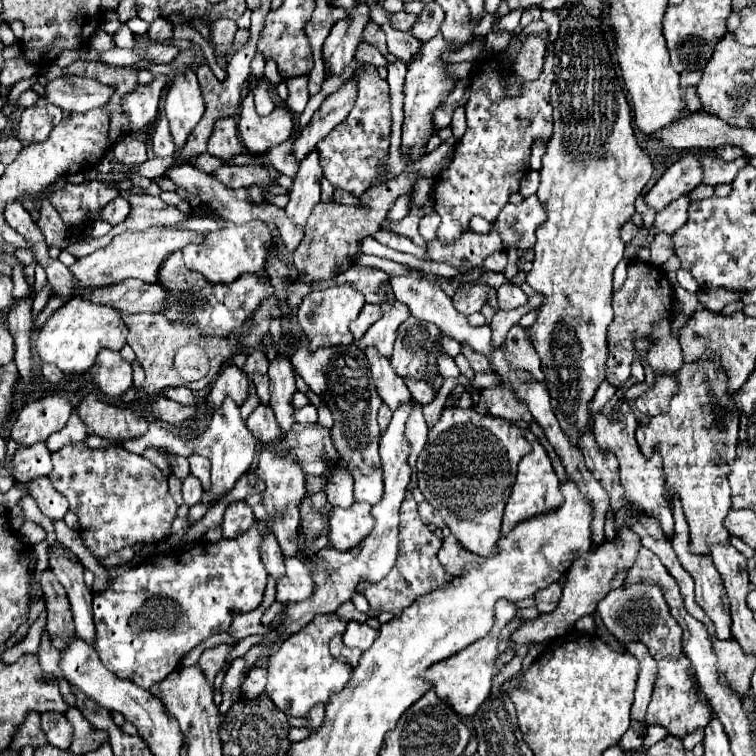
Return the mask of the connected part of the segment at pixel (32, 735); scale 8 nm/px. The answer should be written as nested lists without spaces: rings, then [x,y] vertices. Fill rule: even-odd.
[[[28,712],[24,722],[18,726],[18,730],[12,736],[10,748],[14,750],[14,744],[32,744],[32,746],[44,746],[46,744],[46,736],[40,728],[40,714],[38,712]]]

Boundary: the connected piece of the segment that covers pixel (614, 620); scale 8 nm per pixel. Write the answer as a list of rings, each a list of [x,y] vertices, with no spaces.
[[[632,584],[628,588],[616,588],[602,602],[598,604],[600,618],[604,626],[624,642],[644,642],[650,650],[650,654],[658,662],[658,676],[660,684],[654,686],[652,700],[646,712],[648,724],[662,724],[670,730],[672,736],[684,738],[686,734],[694,732],[698,726],[706,726],[710,722],[712,710],[710,706],[702,704],[696,696],[696,690],[690,680],[690,662],[682,654],[680,640],[682,640],[682,628],[672,618],[668,604],[662,596],[662,590],[652,584]]]

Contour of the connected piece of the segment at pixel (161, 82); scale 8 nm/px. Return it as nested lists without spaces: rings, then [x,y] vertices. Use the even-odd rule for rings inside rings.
[[[158,74],[150,84],[138,86],[136,92],[132,92],[124,98],[124,110],[130,116],[132,130],[140,130],[156,120],[160,94],[162,94],[166,82],[168,82],[168,76]]]

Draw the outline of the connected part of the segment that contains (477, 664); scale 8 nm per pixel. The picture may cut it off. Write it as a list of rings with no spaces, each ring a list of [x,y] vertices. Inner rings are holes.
[[[498,600],[496,602],[496,622],[490,630],[490,634],[474,644],[470,644],[468,648],[460,650],[458,654],[442,660],[442,662],[436,662],[434,666],[430,666],[426,672],[424,672],[424,678],[430,680],[438,692],[440,698],[446,698],[448,704],[460,714],[460,716],[472,716],[476,714],[476,710],[480,708],[480,704],[488,698],[490,694],[490,684],[492,684],[492,678],[500,672],[500,666],[498,666],[498,660],[500,660],[500,654],[498,654],[498,634],[500,630],[510,622],[514,620],[518,614],[518,608],[510,602],[510,600]]]

